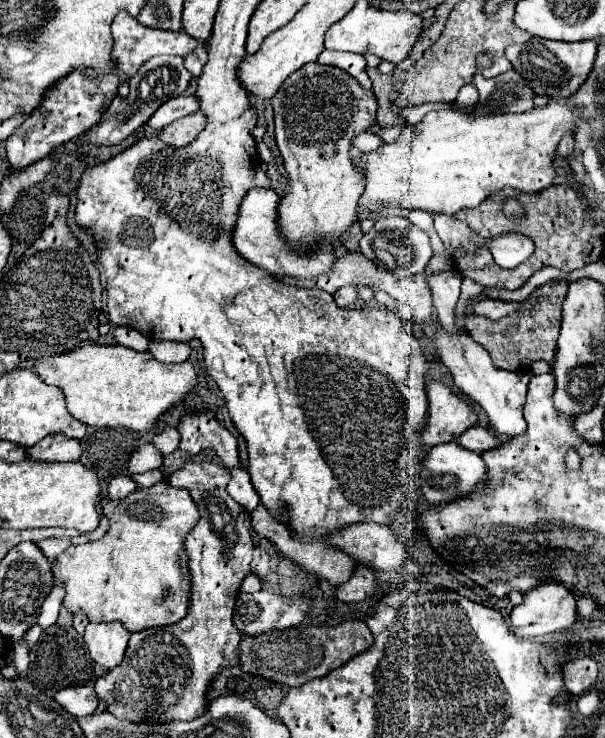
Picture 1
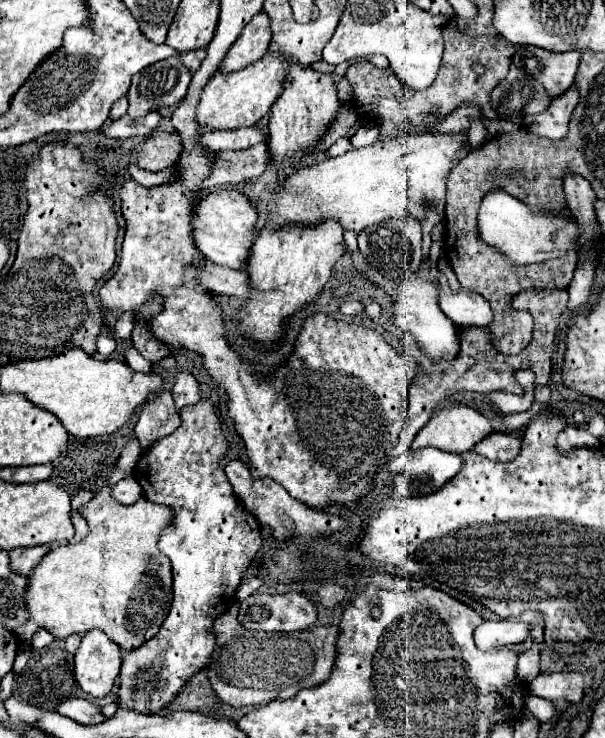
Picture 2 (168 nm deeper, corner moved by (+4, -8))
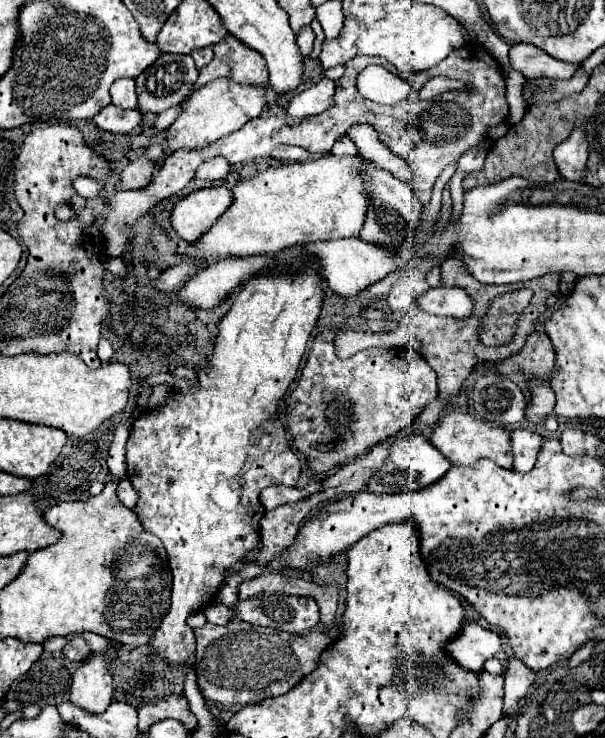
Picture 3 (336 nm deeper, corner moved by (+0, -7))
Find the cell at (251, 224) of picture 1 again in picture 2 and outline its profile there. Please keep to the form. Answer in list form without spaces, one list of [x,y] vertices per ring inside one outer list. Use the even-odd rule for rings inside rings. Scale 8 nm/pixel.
[[[214,190],[196,206],[192,222],[194,242],[198,250],[214,264],[234,270],[246,270],[248,256],[252,252],[250,248],[254,244],[256,224],[258,224],[258,210],[250,202],[250,198],[246,198],[238,190]]]

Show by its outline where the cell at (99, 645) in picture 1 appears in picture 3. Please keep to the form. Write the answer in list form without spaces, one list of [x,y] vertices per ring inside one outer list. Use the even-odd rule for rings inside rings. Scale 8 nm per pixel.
[[[116,651],[108,655],[90,655],[74,673],[70,685],[70,701],[86,713],[100,715],[112,699],[110,661]]]

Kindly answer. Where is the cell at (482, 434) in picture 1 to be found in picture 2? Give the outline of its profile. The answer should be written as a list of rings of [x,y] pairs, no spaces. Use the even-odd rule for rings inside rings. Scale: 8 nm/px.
[[[492,432],[474,446],[476,454],[482,454],[494,462],[512,460],[518,454],[518,450],[520,450],[520,438],[504,432]]]

